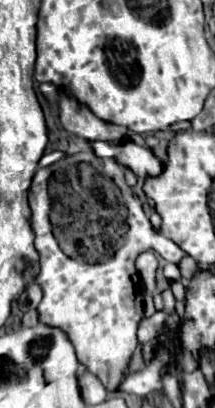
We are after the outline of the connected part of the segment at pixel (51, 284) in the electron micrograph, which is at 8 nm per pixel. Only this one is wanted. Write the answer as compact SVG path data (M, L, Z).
M51 166L39 168L29 188L31 228L35 232L35 248L39 252L39 274L35 282L43 290L43 300L37 306L39 322L61 328L75 346L79 364L83 364L89 372L93 372L101 380L105 390L113 392L123 380L129 360L135 348L139 346L137 326L143 318L143 294L141 294L141 280L135 268L135 258L147 250L157 250L159 254L165 254L169 262L179 264L185 252L175 242L163 238L159 232L153 230L149 218L145 216L141 201L134 196L128 205L129 232L125 244L115 252L111 260L89 266L65 256L51 232L51 222L49 222L51 200L47 192L49 176L51 176Z

